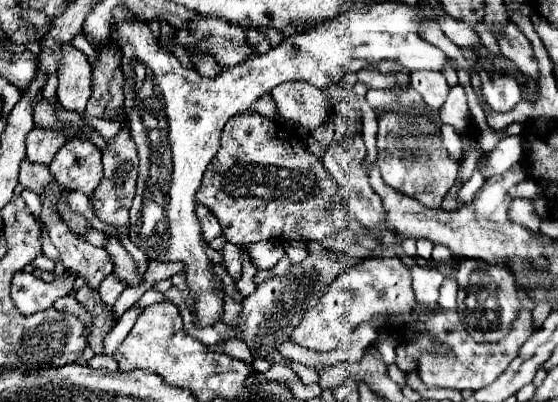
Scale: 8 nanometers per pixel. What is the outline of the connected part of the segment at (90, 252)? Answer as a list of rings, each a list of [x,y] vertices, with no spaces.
[[[52,181],[52,183],[46,187],[46,199],[42,201],[42,213],[40,213],[40,217],[42,217],[42,221],[44,221],[46,227],[48,227],[50,241],[54,243],[54,247],[56,247],[56,249],[60,251],[60,255],[62,255],[62,265],[66,267],[66,271],[70,271],[72,275],[84,277],[86,283],[88,283],[88,287],[98,289],[100,281],[102,281],[106,275],[112,273],[112,263],[110,263],[108,255],[104,253],[104,249],[94,247],[94,245],[90,245],[88,241],[80,241],[80,239],[58,219],[55,204],[59,190],[60,186],[55,181]]]

